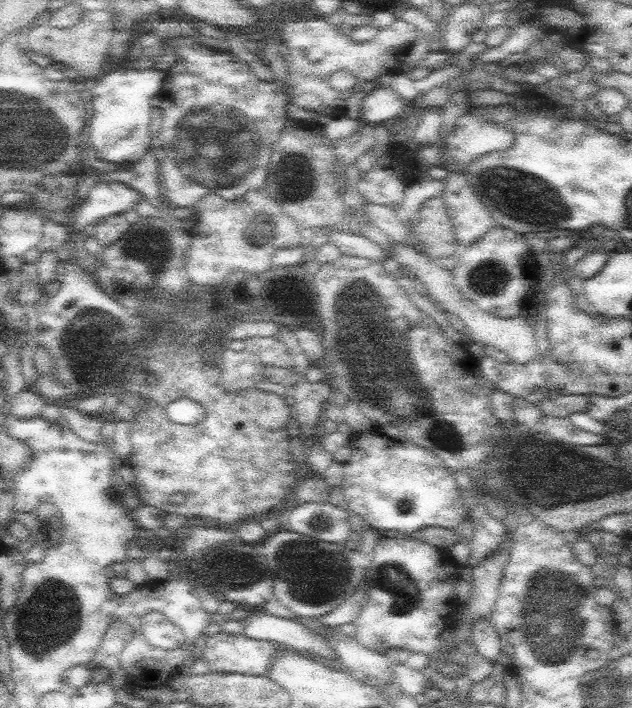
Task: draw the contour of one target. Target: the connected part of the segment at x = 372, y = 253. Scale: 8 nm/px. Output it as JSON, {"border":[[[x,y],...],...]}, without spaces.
{"border":[[[330,232],[329,240],[340,249],[342,255],[352,255],[370,261],[385,261],[389,257],[381,246],[360,233],[354,235],[350,232]]]}

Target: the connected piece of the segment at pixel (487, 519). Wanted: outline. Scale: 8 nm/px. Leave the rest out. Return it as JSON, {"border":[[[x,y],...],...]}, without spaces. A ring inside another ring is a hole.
{"border":[[[484,504],[472,508],[470,519],[474,523],[474,538],[469,544],[470,557],[467,566],[474,569],[496,552],[504,540],[507,527],[504,522],[492,518]]]}

